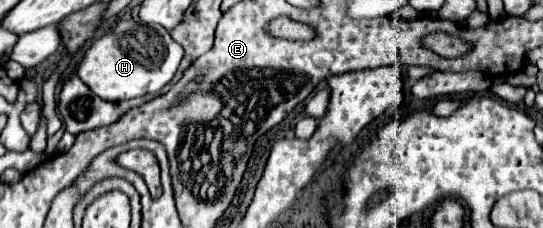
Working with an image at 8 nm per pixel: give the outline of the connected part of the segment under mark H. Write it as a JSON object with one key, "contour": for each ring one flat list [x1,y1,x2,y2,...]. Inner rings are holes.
{"contour":[[119,21,117,29,101,35,83,55,77,75,81,81,105,101,123,101,157,93,175,75,183,57,183,47,175,43,169,31,155,23]]}

